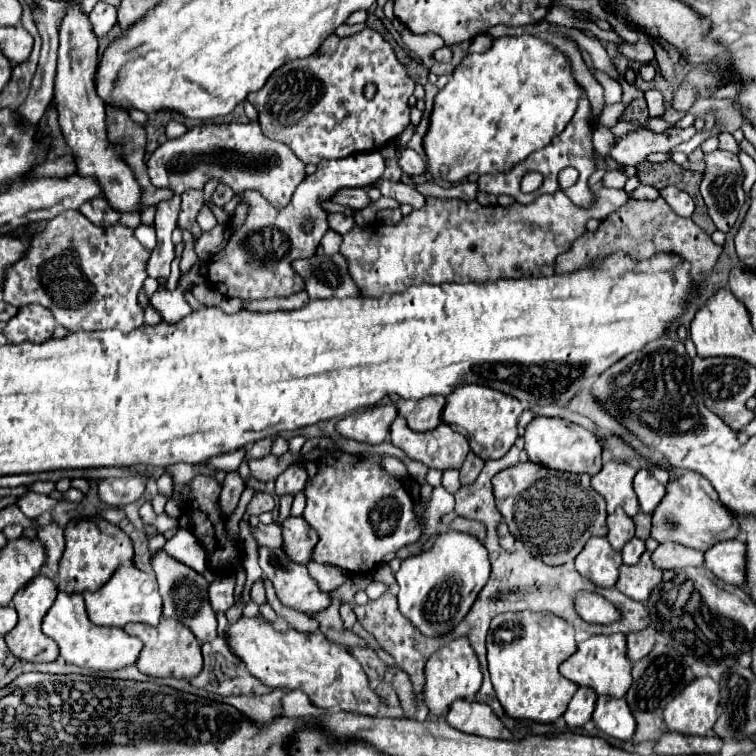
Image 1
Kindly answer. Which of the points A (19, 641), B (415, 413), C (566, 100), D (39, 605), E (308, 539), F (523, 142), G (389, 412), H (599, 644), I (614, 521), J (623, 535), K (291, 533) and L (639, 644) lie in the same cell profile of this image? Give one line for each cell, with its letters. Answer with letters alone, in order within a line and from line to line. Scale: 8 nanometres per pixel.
A D
B
C F
E K
G
H
I J
L

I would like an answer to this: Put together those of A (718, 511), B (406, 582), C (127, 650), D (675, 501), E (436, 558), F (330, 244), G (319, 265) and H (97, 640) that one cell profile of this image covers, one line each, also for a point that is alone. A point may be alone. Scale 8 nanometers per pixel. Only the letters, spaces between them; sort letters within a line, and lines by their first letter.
A D
B E
C H
F
G

